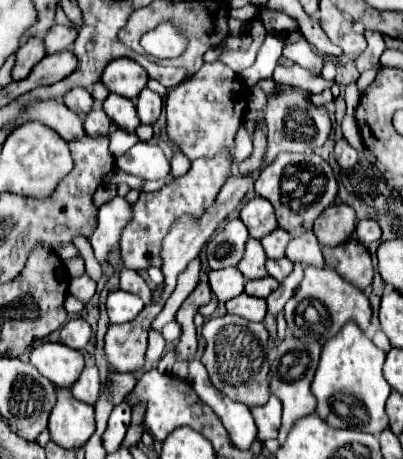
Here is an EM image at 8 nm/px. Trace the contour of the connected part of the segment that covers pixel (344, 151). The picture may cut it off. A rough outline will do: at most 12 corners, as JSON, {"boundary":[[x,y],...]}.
{"boundary":[[346,139],[336,143],[334,157],[342,169],[354,167],[356,149]]}

